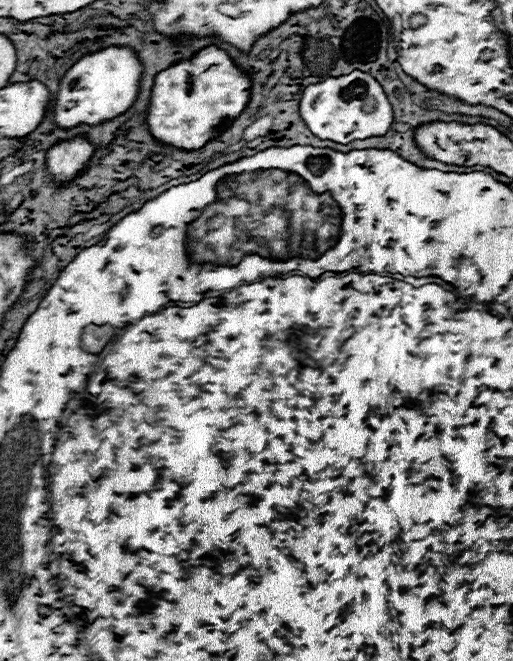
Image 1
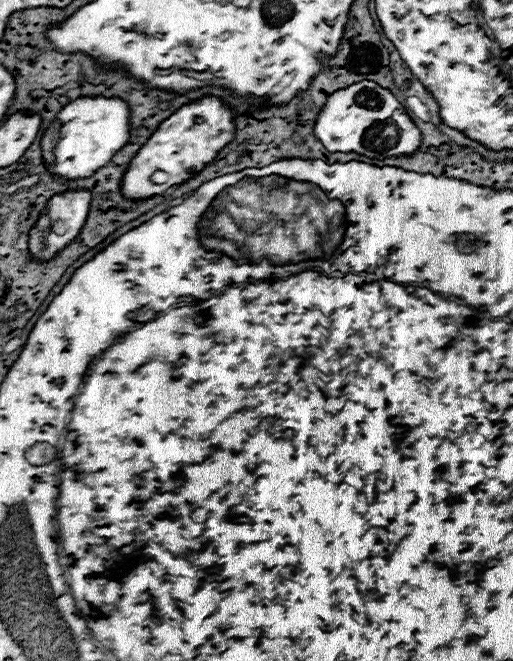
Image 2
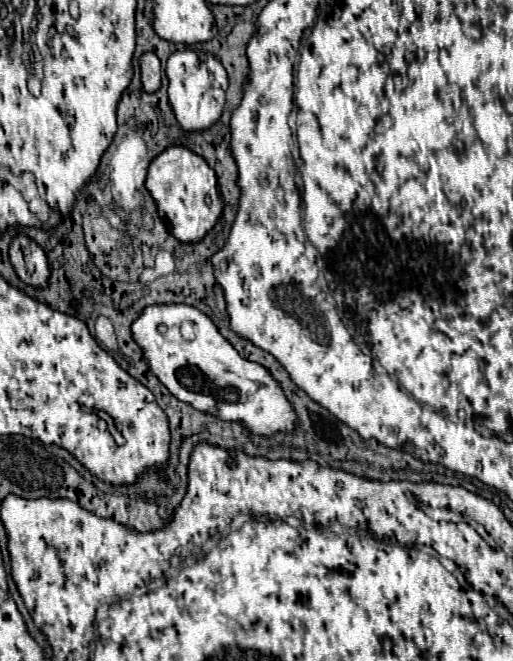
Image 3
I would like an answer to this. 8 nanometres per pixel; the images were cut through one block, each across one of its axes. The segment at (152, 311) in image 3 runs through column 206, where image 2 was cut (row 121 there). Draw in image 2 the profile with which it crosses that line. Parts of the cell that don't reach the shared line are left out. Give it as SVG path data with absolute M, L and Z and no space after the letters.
M362 80L362 84L352 84L350 88L330 94L316 120L314 134L328 152L358 152L376 160L410 156L422 144L422 134L412 122L408 110L390 90L370 80Z

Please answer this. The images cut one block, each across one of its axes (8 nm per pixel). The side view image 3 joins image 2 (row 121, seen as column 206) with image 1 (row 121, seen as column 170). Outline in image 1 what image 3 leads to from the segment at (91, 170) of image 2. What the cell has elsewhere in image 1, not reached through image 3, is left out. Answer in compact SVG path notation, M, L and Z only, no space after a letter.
M106 48L80 58L60 80L56 94L54 122L58 128L72 130L80 124L96 126L122 116L138 96L142 66L130 48Z

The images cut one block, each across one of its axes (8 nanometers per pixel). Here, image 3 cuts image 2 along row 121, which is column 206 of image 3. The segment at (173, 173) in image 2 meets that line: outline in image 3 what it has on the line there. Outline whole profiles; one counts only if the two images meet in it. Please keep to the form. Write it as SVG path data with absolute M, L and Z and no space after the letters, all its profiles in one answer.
M170 146L158 154L146 174L146 190L156 202L156 210L166 216L172 236L186 244L200 242L222 214L222 200L216 192L216 174L208 164L184 146Z

